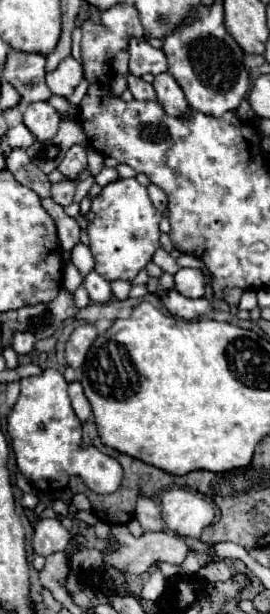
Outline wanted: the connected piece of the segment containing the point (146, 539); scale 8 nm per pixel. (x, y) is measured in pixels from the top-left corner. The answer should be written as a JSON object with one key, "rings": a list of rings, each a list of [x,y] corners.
{"rings":[[[111,525],[111,535],[119,545],[111,561],[123,573],[141,575],[157,561],[181,565],[189,553],[183,537],[165,531],[133,537],[125,525]]]}

